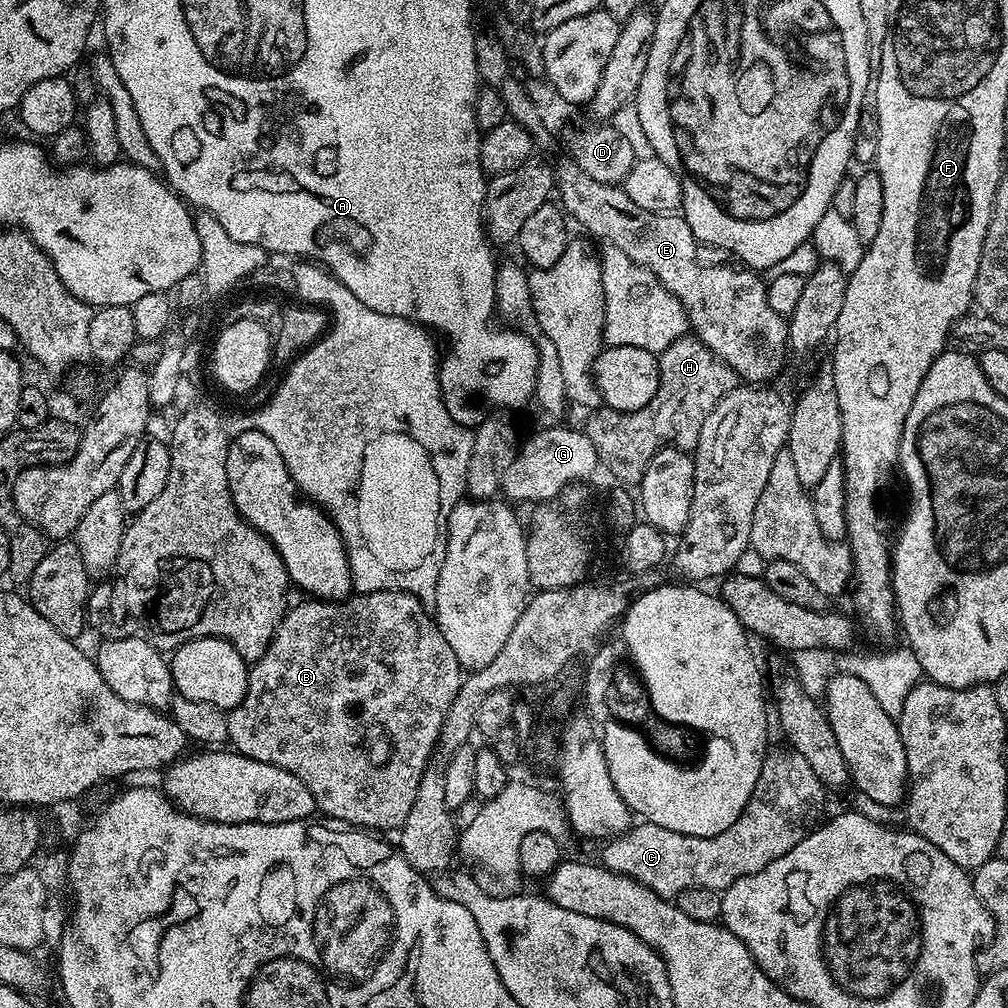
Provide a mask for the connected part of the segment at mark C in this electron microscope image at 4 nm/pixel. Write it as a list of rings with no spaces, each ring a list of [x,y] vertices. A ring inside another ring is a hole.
[[[772,746],[764,755],[762,774],[758,774],[754,794],[750,794],[750,802],[746,802],[742,814],[738,814],[730,830],[722,830],[722,834],[714,834],[710,838],[698,838],[678,834],[674,830],[662,830],[662,826],[640,822],[621,836],[611,837],[605,843],[608,845],[601,850],[598,860],[611,872],[634,878],[642,882],[642,886],[654,890],[665,898],[675,898],[679,892],[685,892],[687,888],[705,888],[723,893],[724,889],[738,882],[738,878],[758,874],[758,870],[774,862],[774,858],[782,858],[782,854],[794,850],[794,846],[798,846],[798,842],[802,842],[802,838],[806,838],[809,832],[817,827],[821,819],[819,816],[824,812],[824,795],[826,795],[826,789],[821,784],[818,774],[810,770],[806,758],[802,758],[798,750],[787,746],[781,746],[781,748]]]

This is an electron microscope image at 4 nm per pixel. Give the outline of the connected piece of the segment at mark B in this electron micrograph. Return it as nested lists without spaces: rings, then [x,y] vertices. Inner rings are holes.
[[[362,592],[349,595],[347,600],[339,602],[304,598],[301,604],[293,603],[285,612],[266,654],[262,654],[262,658],[258,658],[249,667],[246,694],[238,707],[227,713],[227,743],[246,758],[254,758],[282,770],[290,770],[290,774],[299,778],[302,786],[306,786],[306,790],[314,794],[317,809],[321,813],[324,811],[329,816],[329,821],[355,826],[360,830],[392,827],[400,830],[414,804],[419,780],[432,759],[433,752],[437,750],[439,732],[446,721],[447,711],[458,694],[461,681],[462,669],[458,658],[454,658],[454,650],[450,650],[450,642],[446,642],[442,630],[436,625],[433,613],[411,592]]]

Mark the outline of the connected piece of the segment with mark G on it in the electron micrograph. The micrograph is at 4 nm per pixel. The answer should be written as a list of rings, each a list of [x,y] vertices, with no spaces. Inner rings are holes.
[[[544,428],[534,433],[519,449],[518,462],[508,466],[502,475],[499,491],[509,501],[525,500],[528,506],[535,506],[552,500],[571,484],[587,481],[587,476],[594,475],[598,469],[600,456],[587,432],[576,428]]]

